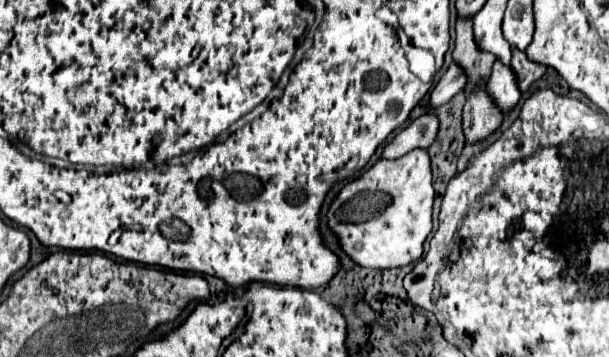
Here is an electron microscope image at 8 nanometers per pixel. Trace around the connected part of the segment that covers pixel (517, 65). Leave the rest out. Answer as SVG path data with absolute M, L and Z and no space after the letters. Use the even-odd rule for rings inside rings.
M513 49L511 69L513 69L515 77L517 77L517 87L519 87L521 93L525 93L525 91L527 91L537 79L541 79L543 73L547 71L545 65L531 63L525 53L519 53L519 49Z

